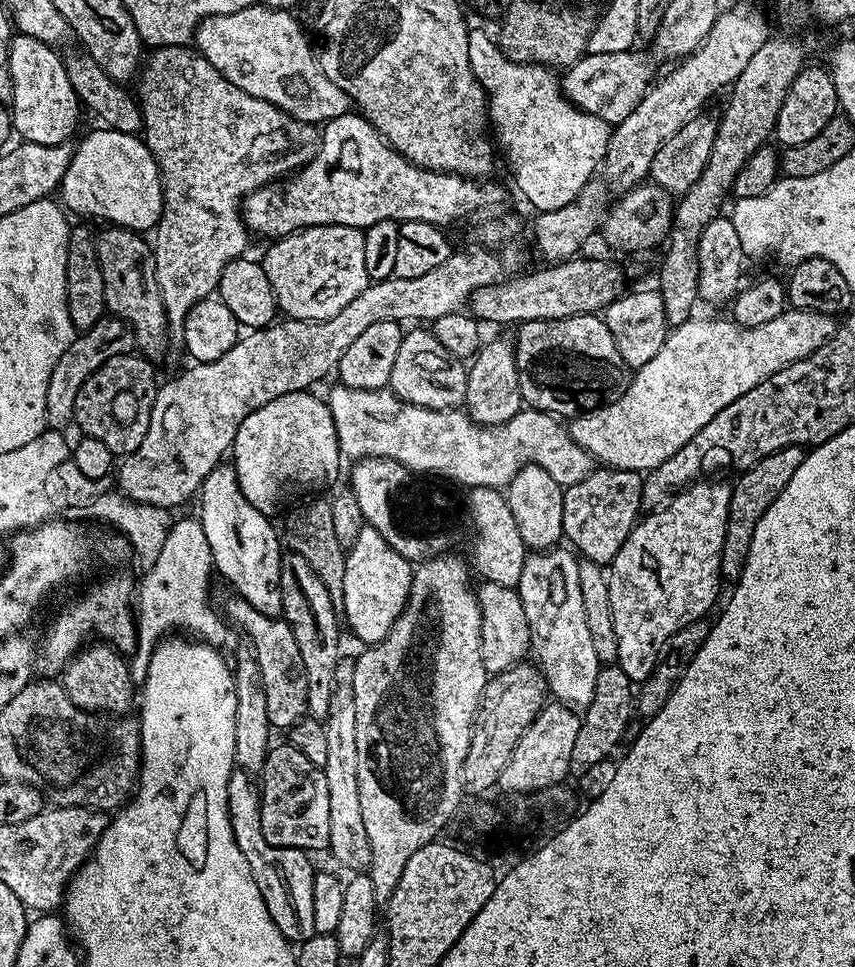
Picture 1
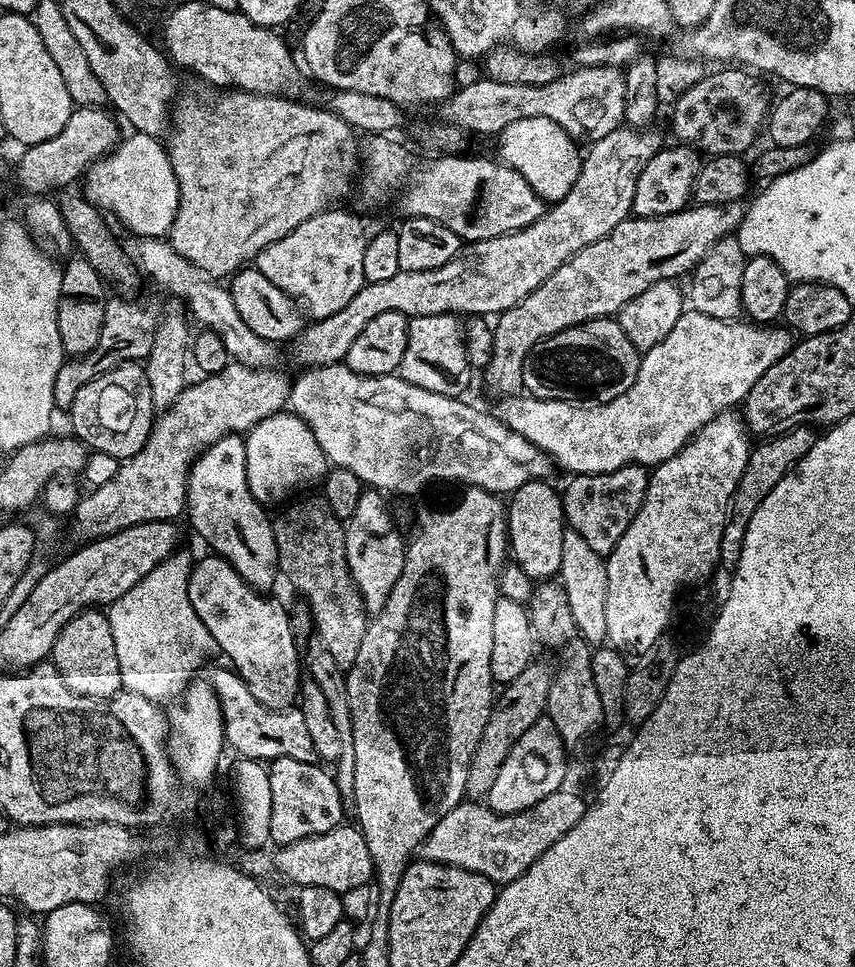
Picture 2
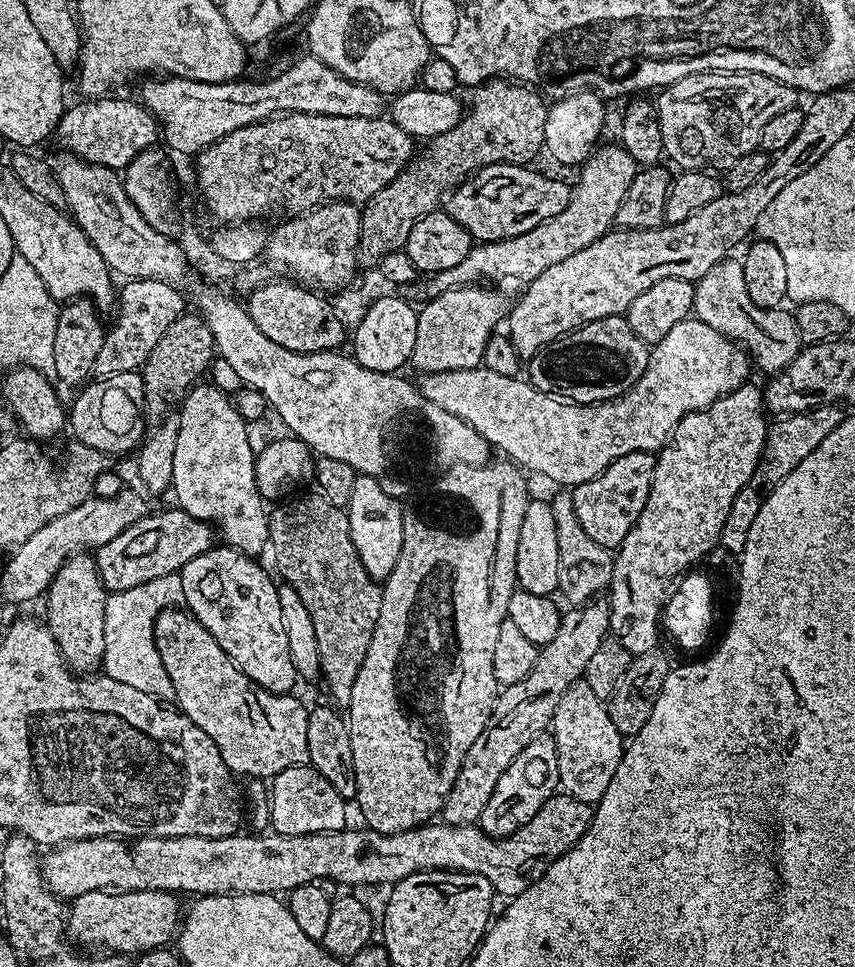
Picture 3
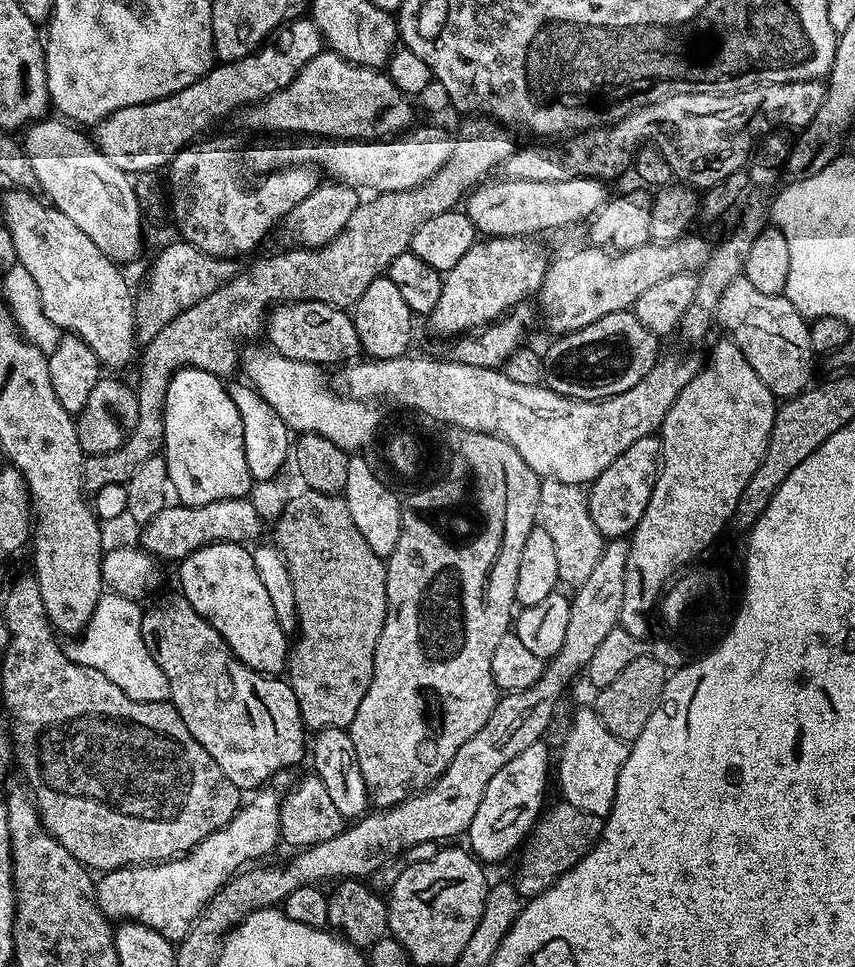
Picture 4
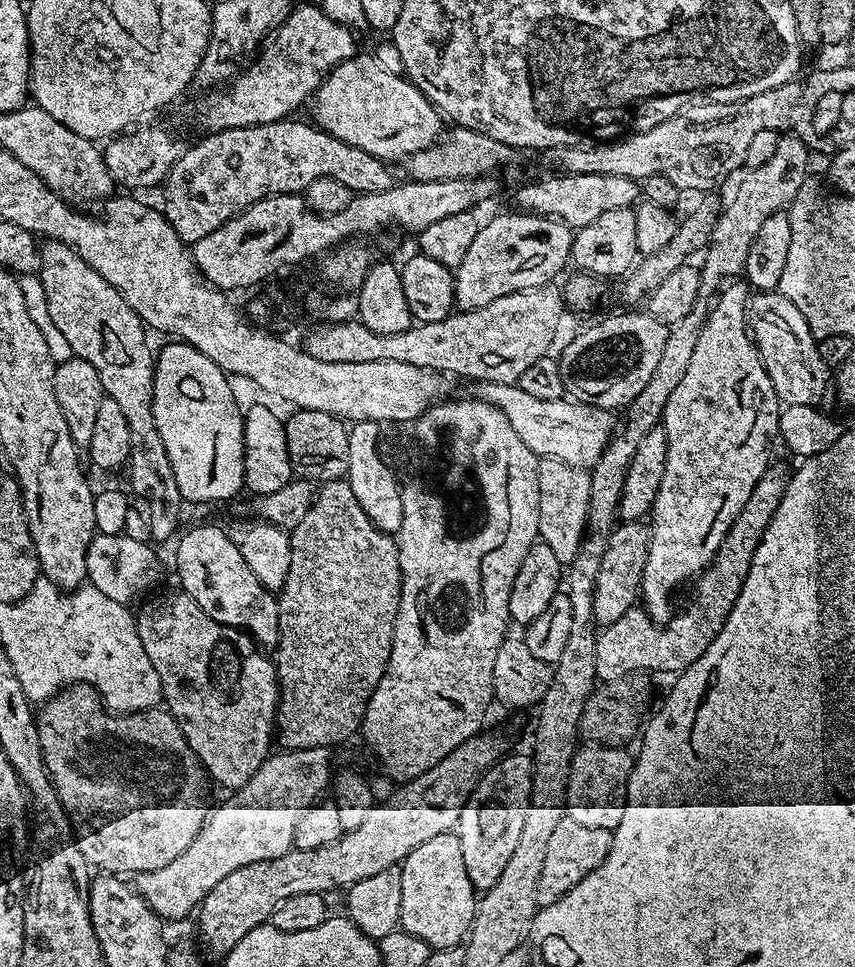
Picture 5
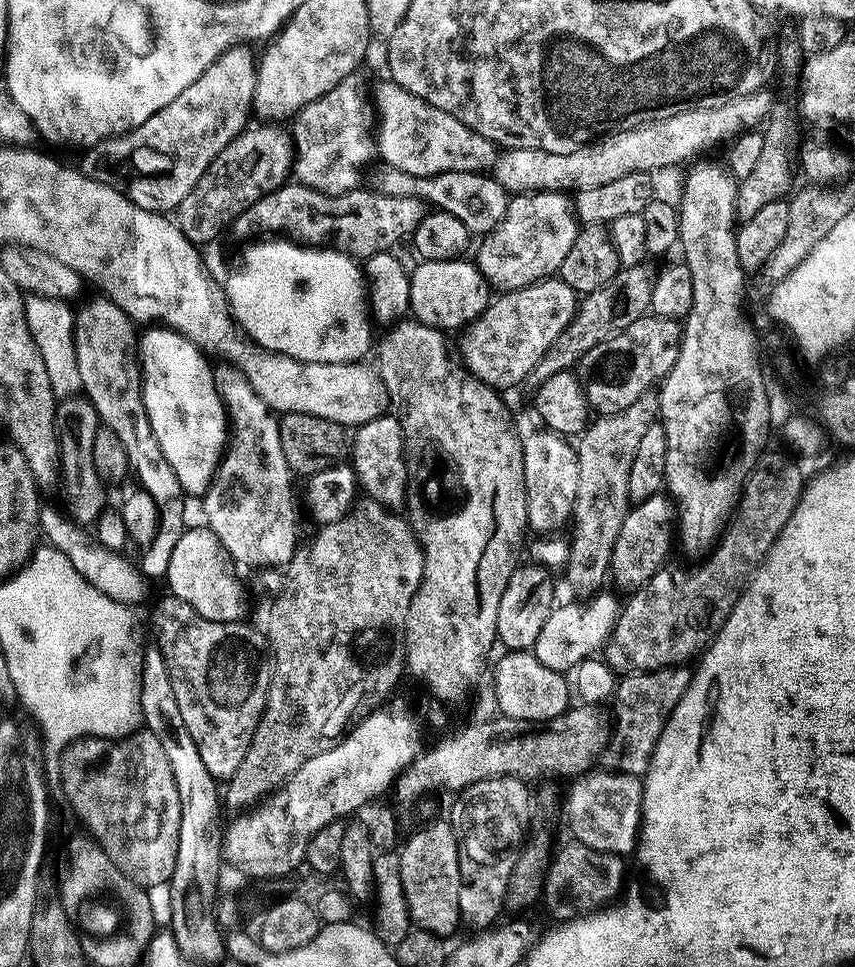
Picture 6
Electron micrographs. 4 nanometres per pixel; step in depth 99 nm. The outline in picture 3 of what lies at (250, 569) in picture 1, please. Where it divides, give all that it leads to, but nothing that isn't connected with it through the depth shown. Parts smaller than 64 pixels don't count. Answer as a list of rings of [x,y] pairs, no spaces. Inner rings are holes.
[[[200,382],[188,389],[186,395],[183,397],[180,412],[178,411],[178,419],[180,422],[180,429],[178,430],[178,442],[174,446],[174,474],[172,475],[171,491],[176,492],[175,503],[178,507],[185,511],[186,514],[193,515],[194,518],[204,520],[205,523],[211,524],[213,529],[218,533],[225,545],[230,548],[236,548],[240,552],[246,553],[248,556],[256,558],[261,554],[260,551],[269,547],[270,541],[268,539],[268,517],[270,515],[269,509],[266,507],[265,501],[260,495],[258,486],[256,485],[256,457],[257,453],[252,452],[252,440],[248,437],[249,425],[240,416],[240,411],[235,406],[235,403],[230,399],[230,396],[225,392],[220,392],[211,382]]]

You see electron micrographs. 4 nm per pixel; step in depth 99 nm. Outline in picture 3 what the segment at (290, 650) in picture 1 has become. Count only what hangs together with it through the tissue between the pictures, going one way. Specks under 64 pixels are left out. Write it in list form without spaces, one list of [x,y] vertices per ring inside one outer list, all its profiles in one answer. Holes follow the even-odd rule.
[[[214,546],[198,557],[191,558],[179,571],[184,604],[187,611],[191,612],[198,622],[202,622],[206,630],[210,630],[214,642],[222,646],[224,653],[254,681],[257,688],[288,694],[293,691],[292,687],[298,684],[298,677],[294,670],[294,662],[290,662],[286,629],[282,627],[282,609],[278,607],[278,584],[268,577],[267,570],[259,564],[260,562],[259,559],[227,546]]]

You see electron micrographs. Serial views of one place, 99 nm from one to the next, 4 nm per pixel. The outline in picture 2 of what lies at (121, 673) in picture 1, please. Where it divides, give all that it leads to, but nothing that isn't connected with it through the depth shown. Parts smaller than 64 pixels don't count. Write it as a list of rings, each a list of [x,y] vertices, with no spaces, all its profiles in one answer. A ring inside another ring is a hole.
[[[85,610],[77,613],[62,626],[54,642],[50,662],[58,670],[62,682],[74,694],[106,700],[121,691],[118,654],[114,650],[114,634],[110,630],[107,615],[100,610]]]

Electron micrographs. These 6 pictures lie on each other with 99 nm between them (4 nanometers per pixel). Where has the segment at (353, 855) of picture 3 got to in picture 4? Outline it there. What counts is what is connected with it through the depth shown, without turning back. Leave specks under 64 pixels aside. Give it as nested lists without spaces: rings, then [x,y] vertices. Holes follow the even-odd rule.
[[[557,802],[550,808],[536,821],[519,853],[520,865],[516,868],[514,883],[517,892],[524,898],[542,894],[562,874],[570,871],[599,842],[604,829],[604,820],[601,817],[586,814],[586,810],[578,810],[578,806]]]

